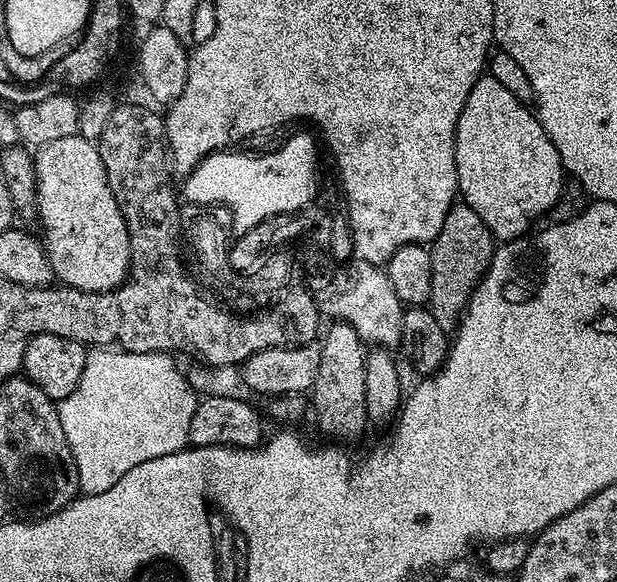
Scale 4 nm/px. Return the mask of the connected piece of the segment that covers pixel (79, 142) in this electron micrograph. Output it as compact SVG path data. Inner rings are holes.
M80 135L56 138L56 142L48 142L37 149L34 165L38 183L36 220L39 225L42 223L40 239L55 277L65 287L85 292L110 292L119 287L130 270L130 232L126 228L126 219L122 217L120 206L112 196L97 143Z

